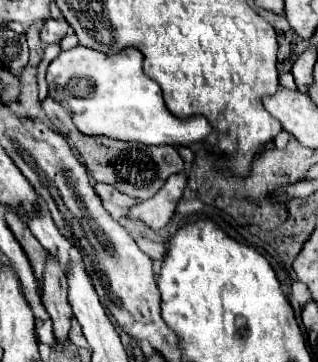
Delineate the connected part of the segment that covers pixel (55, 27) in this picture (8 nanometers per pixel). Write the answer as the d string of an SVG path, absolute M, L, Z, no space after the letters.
M49 18L49 20L43 22L41 42L45 42L45 44L59 44L65 38L67 30L69 30L67 20L53 20L53 18Z

